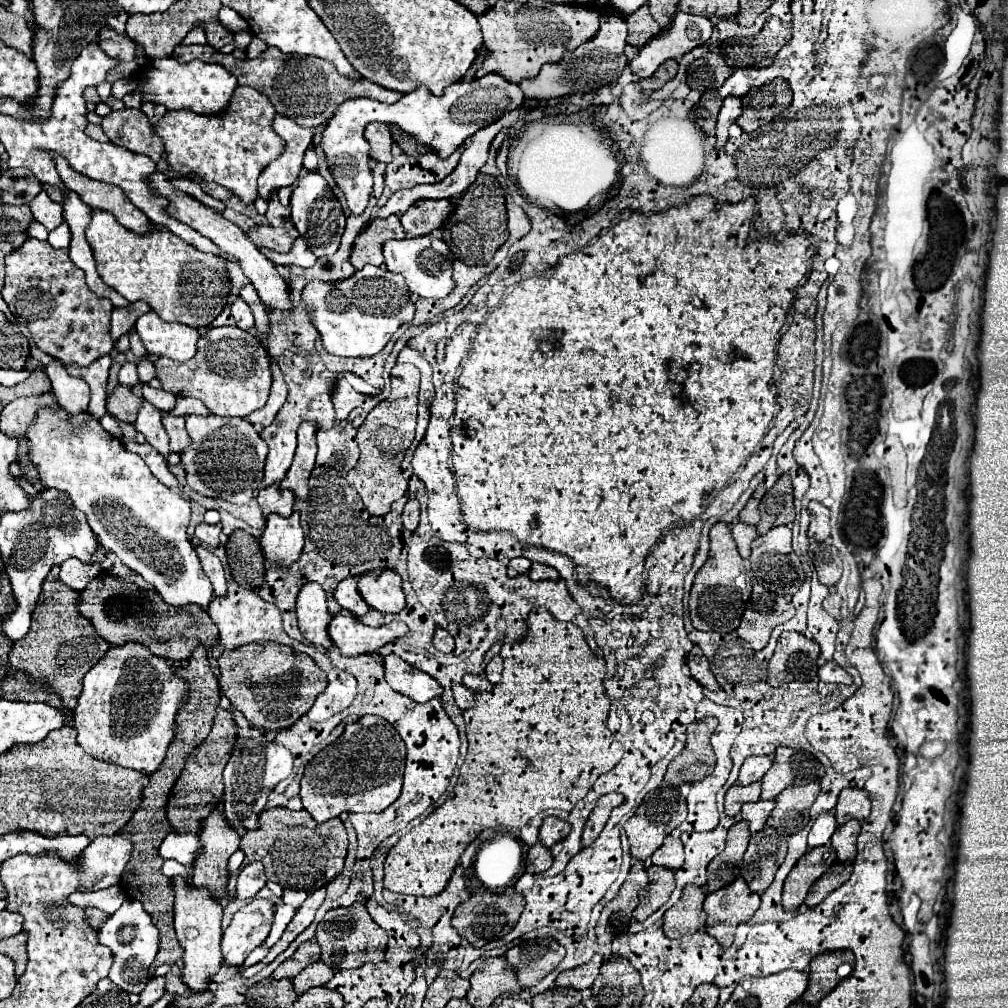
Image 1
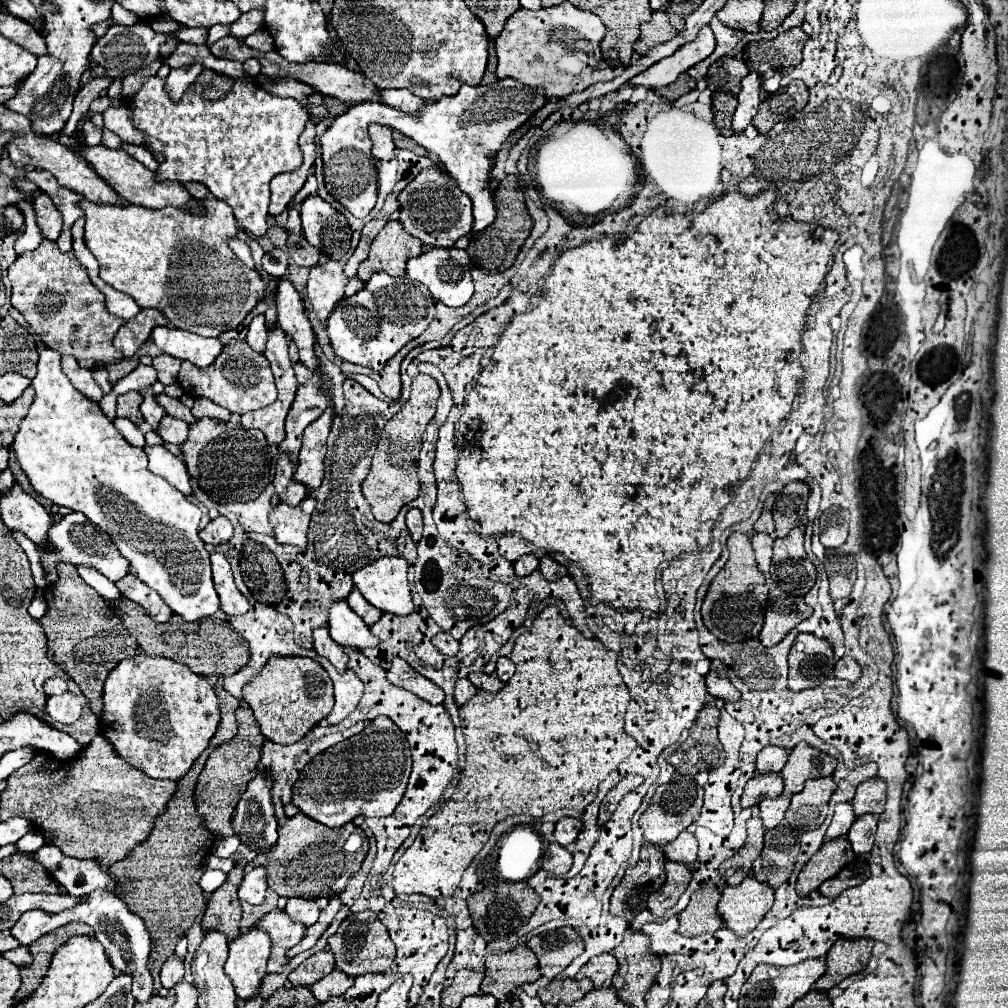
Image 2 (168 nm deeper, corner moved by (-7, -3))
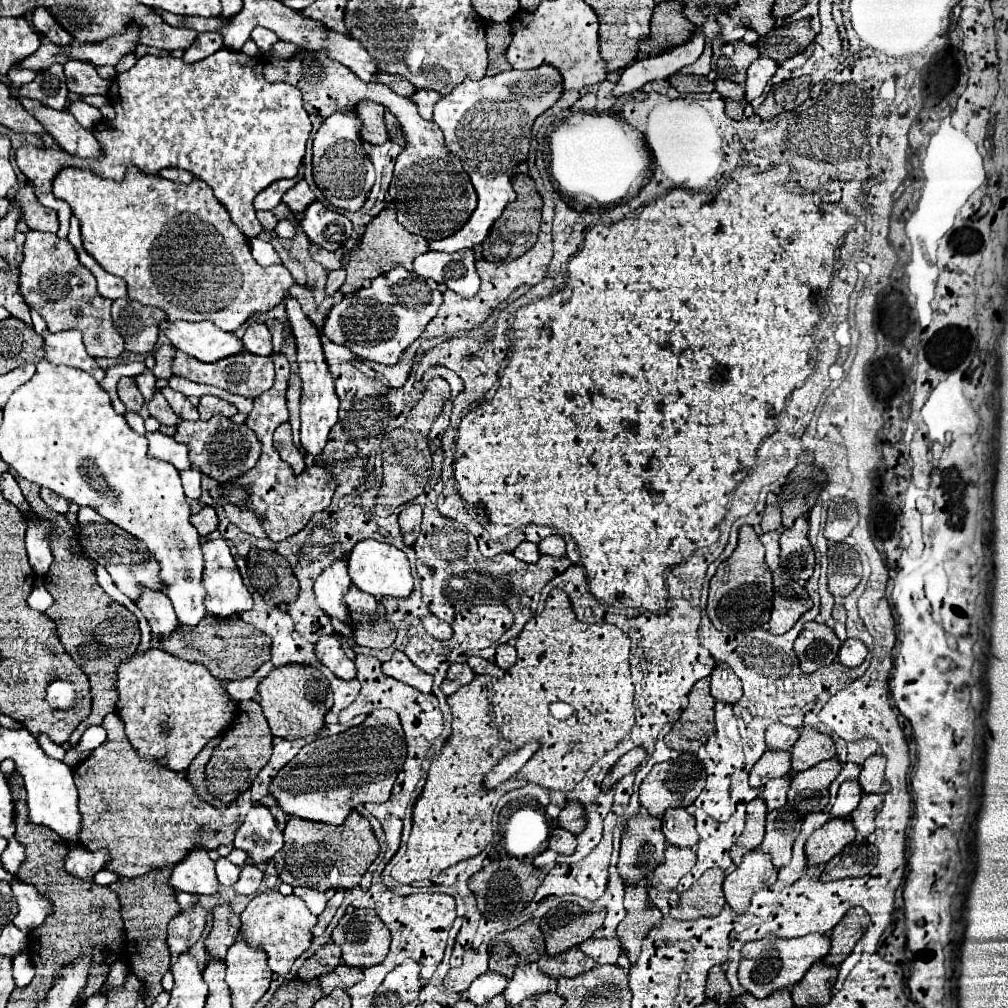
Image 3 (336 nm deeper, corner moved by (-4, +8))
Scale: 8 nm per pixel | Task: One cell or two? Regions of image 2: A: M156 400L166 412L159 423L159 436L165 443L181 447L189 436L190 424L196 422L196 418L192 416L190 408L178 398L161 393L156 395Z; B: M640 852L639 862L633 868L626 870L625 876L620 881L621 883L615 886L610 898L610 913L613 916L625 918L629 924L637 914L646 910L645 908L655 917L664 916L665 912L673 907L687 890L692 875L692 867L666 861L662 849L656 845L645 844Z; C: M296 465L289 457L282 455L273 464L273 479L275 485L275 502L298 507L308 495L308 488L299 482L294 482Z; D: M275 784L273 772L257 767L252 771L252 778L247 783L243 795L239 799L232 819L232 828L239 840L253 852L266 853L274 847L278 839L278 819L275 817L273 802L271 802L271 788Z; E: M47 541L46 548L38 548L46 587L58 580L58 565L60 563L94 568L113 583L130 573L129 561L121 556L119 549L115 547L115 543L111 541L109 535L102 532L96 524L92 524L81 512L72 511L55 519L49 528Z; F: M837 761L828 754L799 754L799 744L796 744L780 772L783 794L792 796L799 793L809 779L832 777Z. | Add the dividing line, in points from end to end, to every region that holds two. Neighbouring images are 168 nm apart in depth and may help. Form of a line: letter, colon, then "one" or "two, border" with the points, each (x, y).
A: two, border (166, 413), (178, 418), (189, 424)
B: two, border (666, 861), (663, 866), (663, 882), (646, 899), (647, 907)
C: one
D: one
E: one
F: one

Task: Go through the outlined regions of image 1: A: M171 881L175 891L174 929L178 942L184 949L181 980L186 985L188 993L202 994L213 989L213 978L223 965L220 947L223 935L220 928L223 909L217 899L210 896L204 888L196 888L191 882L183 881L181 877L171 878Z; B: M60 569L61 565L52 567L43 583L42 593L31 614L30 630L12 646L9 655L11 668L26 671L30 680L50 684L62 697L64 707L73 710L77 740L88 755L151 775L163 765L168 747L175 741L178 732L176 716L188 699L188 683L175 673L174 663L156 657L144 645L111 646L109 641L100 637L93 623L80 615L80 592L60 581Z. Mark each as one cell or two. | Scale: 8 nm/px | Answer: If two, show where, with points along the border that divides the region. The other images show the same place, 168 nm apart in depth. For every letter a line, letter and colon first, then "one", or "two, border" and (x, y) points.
A: one
B: two, border (111, 646), (83, 676), (81, 691), (77, 704), (73, 709)

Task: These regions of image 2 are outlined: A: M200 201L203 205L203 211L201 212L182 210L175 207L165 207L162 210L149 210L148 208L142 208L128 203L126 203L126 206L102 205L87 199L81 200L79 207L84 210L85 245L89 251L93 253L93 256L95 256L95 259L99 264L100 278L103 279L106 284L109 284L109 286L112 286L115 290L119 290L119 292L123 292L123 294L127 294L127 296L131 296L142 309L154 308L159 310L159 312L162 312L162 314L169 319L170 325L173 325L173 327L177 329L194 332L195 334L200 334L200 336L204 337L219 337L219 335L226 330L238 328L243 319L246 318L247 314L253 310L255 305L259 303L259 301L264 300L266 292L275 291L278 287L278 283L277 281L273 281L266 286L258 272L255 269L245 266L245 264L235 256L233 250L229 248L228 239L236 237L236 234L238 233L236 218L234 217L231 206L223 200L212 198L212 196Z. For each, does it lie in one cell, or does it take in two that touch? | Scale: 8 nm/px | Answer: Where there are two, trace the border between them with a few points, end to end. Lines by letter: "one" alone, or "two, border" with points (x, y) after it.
A: one

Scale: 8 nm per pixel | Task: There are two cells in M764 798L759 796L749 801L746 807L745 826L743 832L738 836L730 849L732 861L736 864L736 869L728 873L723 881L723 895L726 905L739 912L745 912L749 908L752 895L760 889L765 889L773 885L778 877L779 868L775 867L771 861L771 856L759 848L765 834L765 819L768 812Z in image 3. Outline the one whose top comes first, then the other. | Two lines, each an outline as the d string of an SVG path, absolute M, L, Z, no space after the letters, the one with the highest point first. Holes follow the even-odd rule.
M759 796L749 801L746 807L745 826L730 849L730 856L736 866L748 851L759 848L765 834L765 819L768 812L764 798Z
M761 848L748 851L740 865L728 873L723 881L723 895L726 905L739 912L749 908L752 895L760 889L773 885L779 868L771 861L771 856Z

